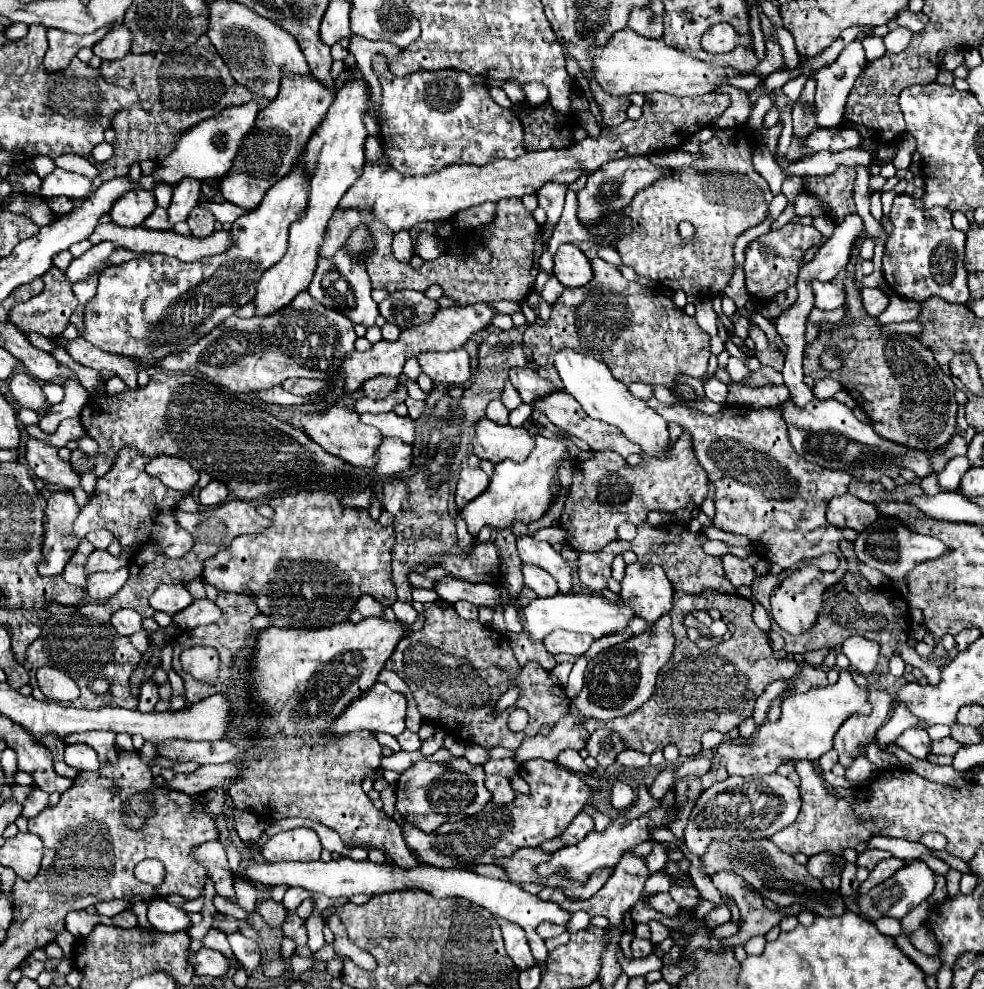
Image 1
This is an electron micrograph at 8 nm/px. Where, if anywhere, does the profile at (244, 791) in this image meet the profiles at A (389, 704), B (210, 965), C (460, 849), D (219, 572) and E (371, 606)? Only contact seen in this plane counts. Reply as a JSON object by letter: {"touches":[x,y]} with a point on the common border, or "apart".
{"A":{"touches":[342,712]},"B":"apart","C":{"touches":[407,847]},"D":{"touches":[308,627]},"E":{"touches":[363,617]}}

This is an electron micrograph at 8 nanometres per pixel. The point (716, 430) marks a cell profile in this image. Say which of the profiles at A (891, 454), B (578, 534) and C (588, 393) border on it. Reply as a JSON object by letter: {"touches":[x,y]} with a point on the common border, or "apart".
{"A":{"touches":[804,457]},"B":{"touches":[696,456]},"C":{"touches":[656,412]}}

